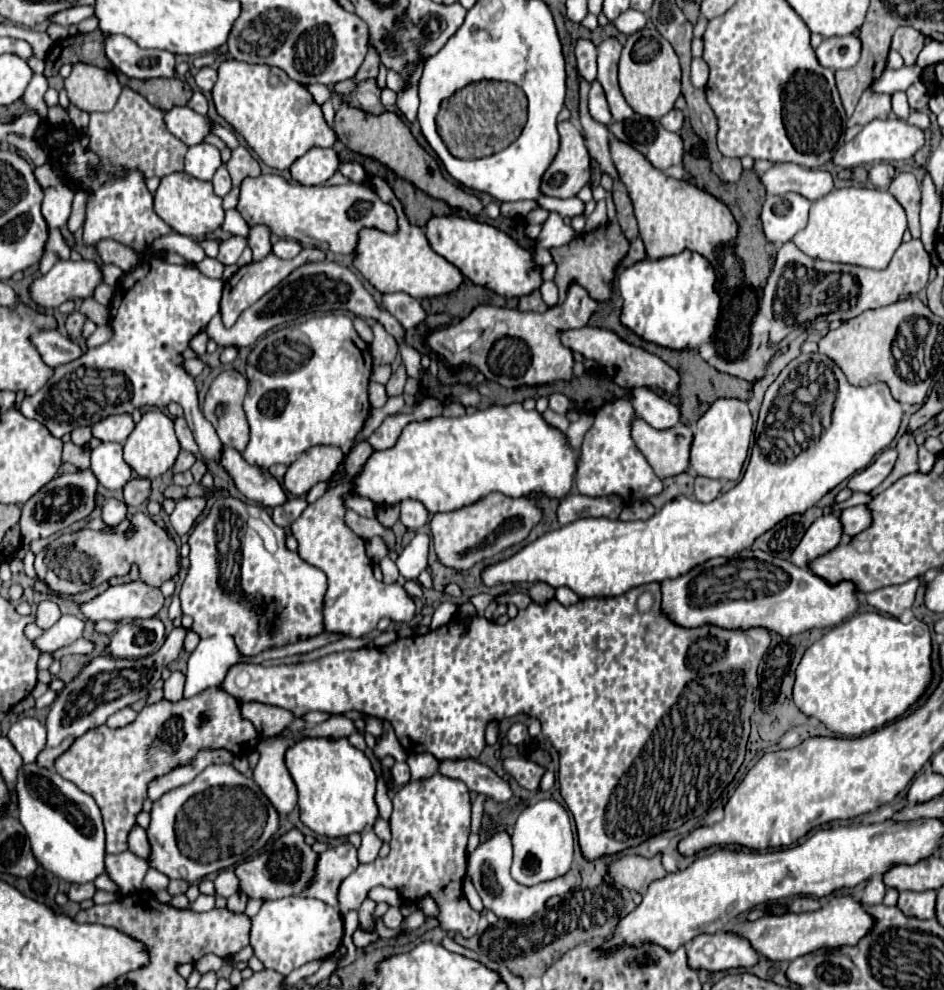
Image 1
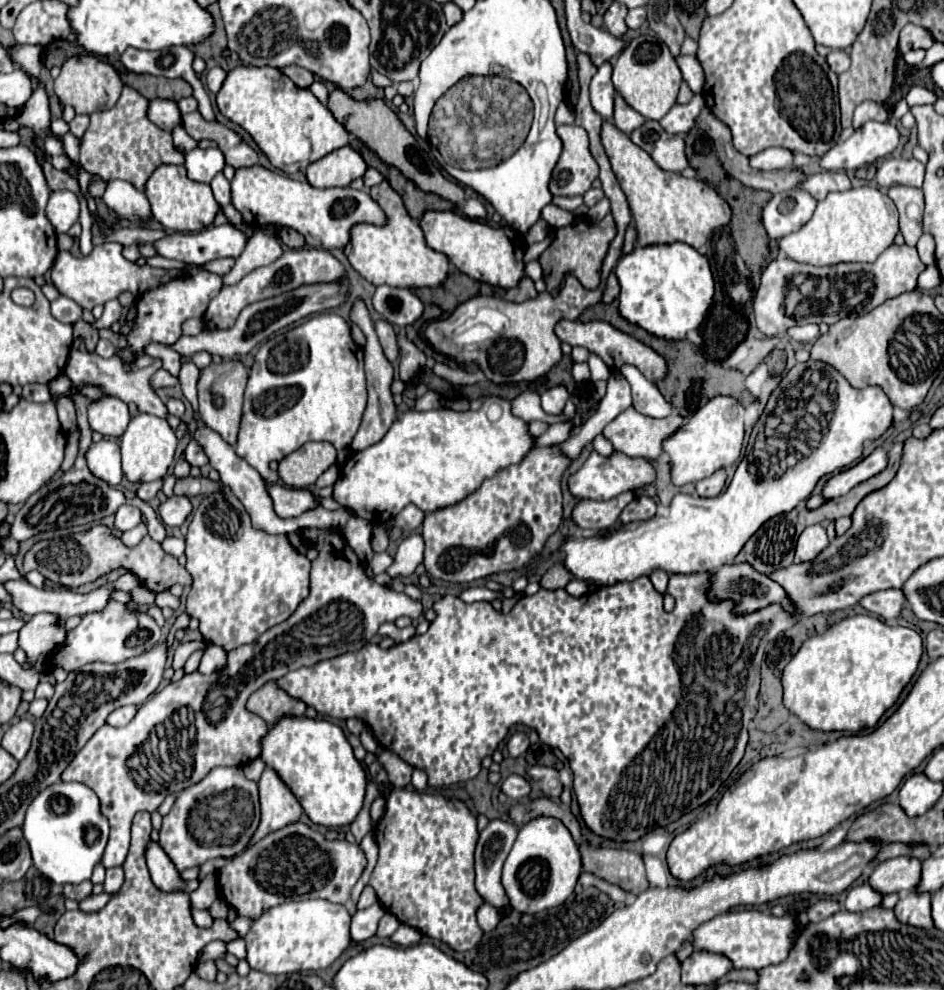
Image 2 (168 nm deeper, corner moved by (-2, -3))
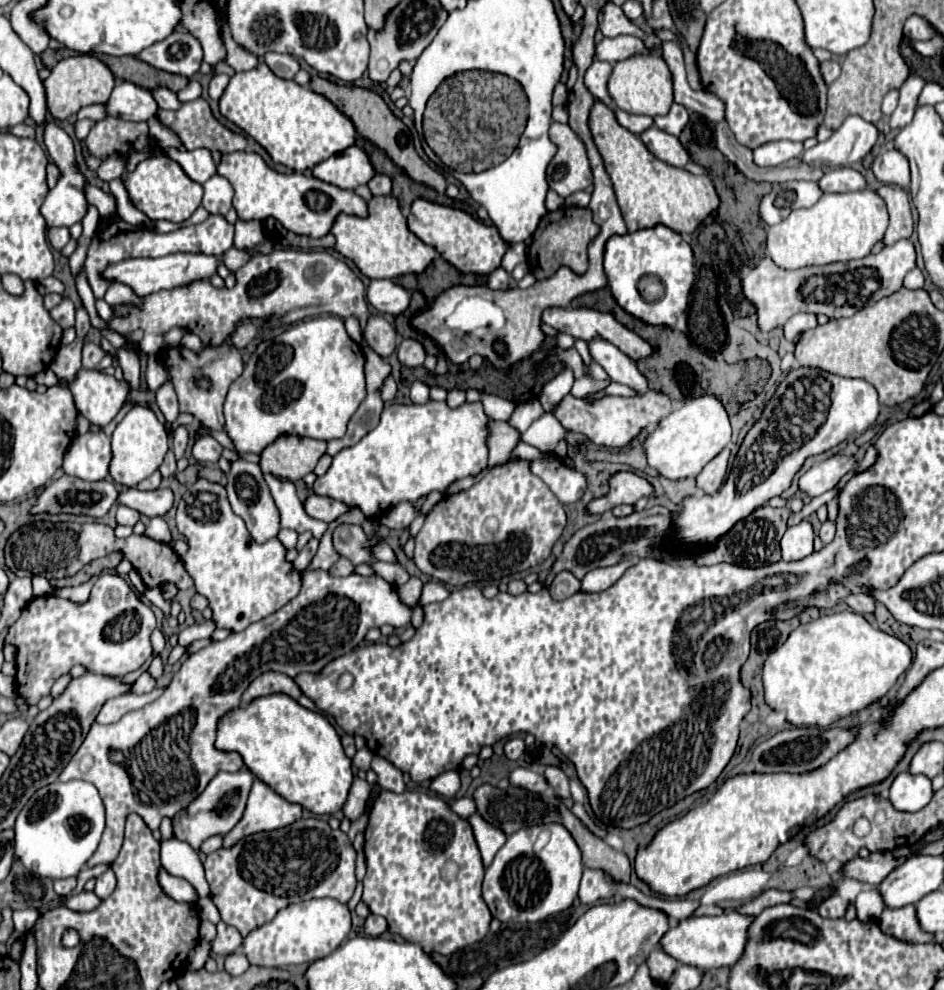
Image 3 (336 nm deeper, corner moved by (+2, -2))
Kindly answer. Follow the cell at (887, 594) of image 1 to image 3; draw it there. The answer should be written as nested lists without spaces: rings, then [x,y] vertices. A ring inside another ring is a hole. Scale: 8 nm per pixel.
[[[850,594],[846,600],[844,600],[856,614],[866,614],[866,612],[874,612],[874,606],[876,606],[876,600],[868,594]]]

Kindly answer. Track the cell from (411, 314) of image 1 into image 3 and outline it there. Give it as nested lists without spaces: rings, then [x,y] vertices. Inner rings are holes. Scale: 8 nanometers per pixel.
[[[372,280],[366,298],[378,312],[392,316],[402,314],[410,304],[410,292],[392,280]]]

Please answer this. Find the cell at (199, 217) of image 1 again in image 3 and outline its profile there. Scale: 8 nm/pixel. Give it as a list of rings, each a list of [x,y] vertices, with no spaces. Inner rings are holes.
[[[152,156],[150,160],[142,160],[134,172],[126,172],[122,176],[122,182],[128,190],[130,202],[150,220],[170,220],[176,224],[186,222],[202,202],[202,186],[190,180],[180,164],[168,156]]]

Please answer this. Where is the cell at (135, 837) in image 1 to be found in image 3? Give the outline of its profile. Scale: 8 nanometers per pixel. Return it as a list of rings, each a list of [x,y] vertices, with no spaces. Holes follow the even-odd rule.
[[[160,870],[160,886],[164,888],[164,892],[174,898],[176,902],[188,902],[188,904],[194,904],[198,900],[198,894],[196,894],[196,888],[184,880],[184,878],[176,878],[176,876],[170,876],[166,870]]]

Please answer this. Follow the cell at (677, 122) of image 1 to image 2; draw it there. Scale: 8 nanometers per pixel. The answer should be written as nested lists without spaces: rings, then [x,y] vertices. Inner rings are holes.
[[[694,95],[690,103],[686,105],[674,105],[662,119],[660,119],[660,125],[664,127],[664,131],[668,133],[674,133],[674,135],[686,135],[692,127],[694,127],[694,119],[696,115],[700,113],[704,105],[704,99],[702,95]]]

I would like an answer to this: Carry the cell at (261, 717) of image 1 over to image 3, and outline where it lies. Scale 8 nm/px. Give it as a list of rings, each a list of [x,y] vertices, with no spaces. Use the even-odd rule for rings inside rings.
[[[264,672],[256,680],[252,680],[252,684],[246,688],[246,692],[242,694],[240,706],[246,706],[248,702],[252,702],[258,696],[266,696],[266,694],[274,694],[274,692],[288,694],[294,700],[298,700],[302,694],[298,684],[290,676],[286,676],[282,672]]]

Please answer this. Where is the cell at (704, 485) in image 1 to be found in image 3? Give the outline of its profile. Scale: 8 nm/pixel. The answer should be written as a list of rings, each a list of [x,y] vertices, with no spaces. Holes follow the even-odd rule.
[[[724,448],[718,456],[714,456],[704,470],[698,474],[698,488],[706,494],[718,490],[726,478],[726,470],[728,470],[728,458],[730,458],[730,448]]]

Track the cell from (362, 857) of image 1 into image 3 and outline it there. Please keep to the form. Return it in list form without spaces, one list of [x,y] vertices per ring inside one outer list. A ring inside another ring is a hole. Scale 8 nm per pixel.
[[[302,818],[272,832],[246,836],[232,848],[208,854],[204,872],[222,920],[246,938],[290,904],[312,898],[334,898],[346,904],[356,888],[354,860],[356,850],[346,832],[332,830],[320,818]]]

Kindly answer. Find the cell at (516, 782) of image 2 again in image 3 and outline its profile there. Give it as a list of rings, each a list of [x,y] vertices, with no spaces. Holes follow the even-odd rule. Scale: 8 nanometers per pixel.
[[[516,768],[512,774],[510,774],[510,782],[514,786],[522,786],[526,790],[532,790],[532,792],[544,792],[548,790],[550,786],[546,784],[546,778],[538,772],[532,772],[528,768]]]

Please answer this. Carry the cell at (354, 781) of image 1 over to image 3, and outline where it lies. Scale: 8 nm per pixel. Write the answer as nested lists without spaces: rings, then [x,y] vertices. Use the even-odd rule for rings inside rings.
[[[270,694],[252,700],[246,708],[234,708],[218,720],[214,746],[222,752],[238,752],[244,766],[288,802],[296,802],[314,814],[338,812],[352,784],[352,762],[344,754],[334,726],[318,712],[300,706],[286,694]]]

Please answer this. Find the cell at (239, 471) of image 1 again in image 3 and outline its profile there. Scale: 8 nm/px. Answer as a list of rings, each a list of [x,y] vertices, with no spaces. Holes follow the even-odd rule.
[[[312,494],[306,502],[304,502],[304,510],[308,516],[316,518],[316,520],[324,520],[324,522],[332,522],[334,518],[338,518],[340,514],[348,512],[350,506],[342,504],[340,500],[334,498],[326,498],[326,496],[316,496]]]

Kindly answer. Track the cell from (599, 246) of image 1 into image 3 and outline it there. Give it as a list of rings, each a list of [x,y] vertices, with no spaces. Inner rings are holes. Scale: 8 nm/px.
[[[562,206],[554,212],[548,212],[542,216],[534,236],[532,244],[528,248],[528,266],[536,280],[552,276],[562,264],[572,268],[576,274],[584,274],[588,268],[588,244],[598,236],[600,228],[592,220],[592,212],[588,208],[576,208],[576,206]]]

